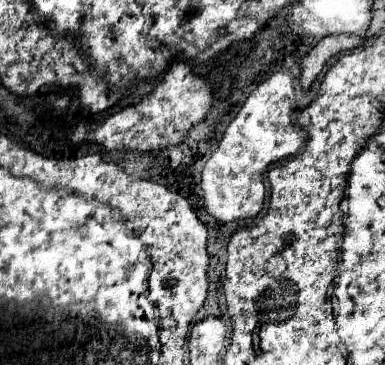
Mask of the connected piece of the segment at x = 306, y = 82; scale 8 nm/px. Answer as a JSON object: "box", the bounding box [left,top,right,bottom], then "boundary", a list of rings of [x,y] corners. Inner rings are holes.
{"box":[300,36,362,92],"boundary":[[[326,36],[322,38],[310,52],[308,56],[302,60],[300,66],[300,86],[304,92],[308,92],[314,84],[314,80],[318,78],[318,74],[322,72],[322,68],[326,66],[326,62],[336,56],[342,54],[346,50],[354,50],[362,44],[362,38],[358,36]]]}

